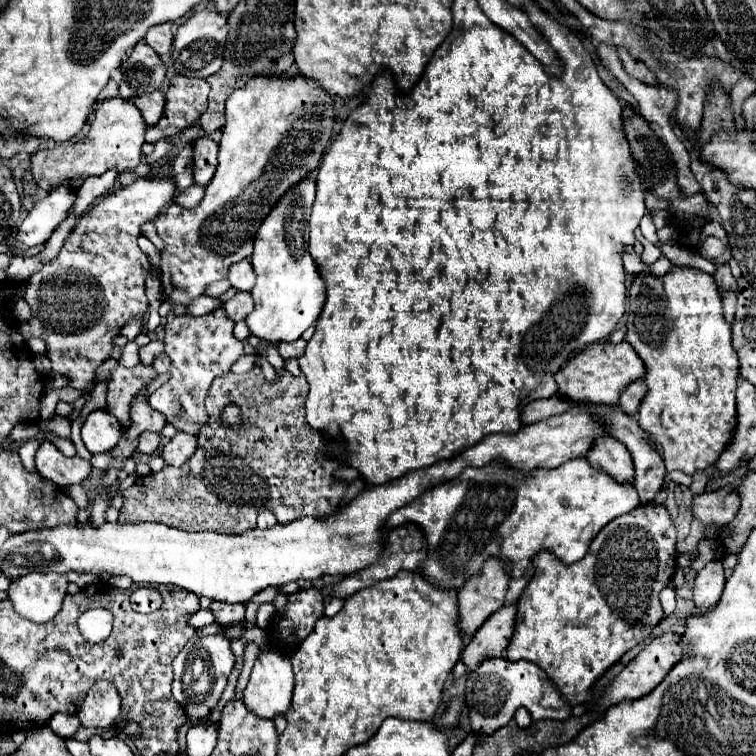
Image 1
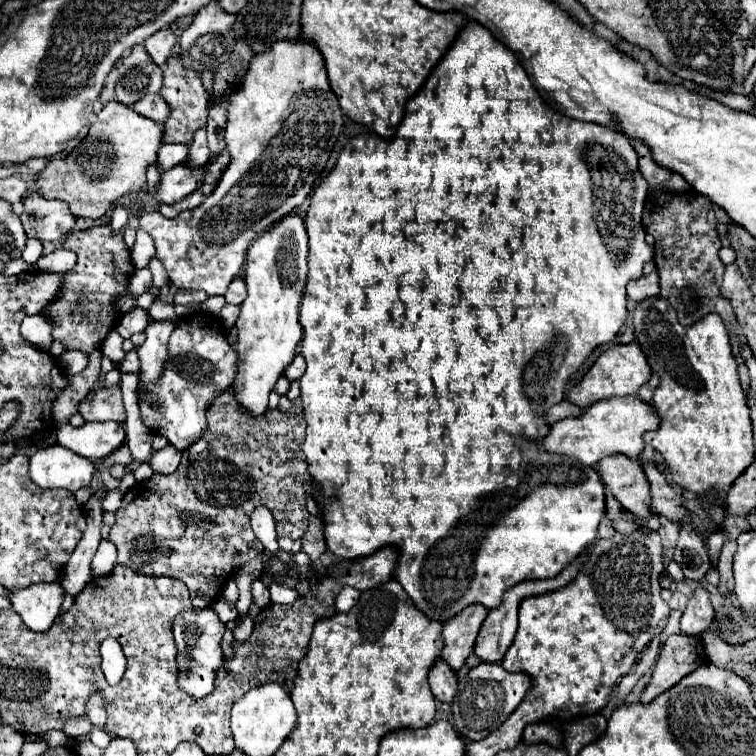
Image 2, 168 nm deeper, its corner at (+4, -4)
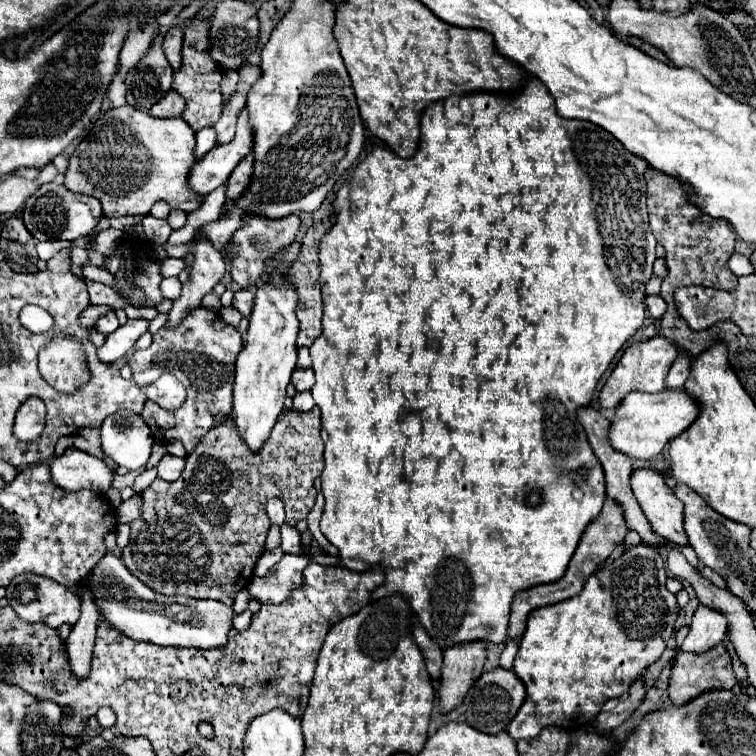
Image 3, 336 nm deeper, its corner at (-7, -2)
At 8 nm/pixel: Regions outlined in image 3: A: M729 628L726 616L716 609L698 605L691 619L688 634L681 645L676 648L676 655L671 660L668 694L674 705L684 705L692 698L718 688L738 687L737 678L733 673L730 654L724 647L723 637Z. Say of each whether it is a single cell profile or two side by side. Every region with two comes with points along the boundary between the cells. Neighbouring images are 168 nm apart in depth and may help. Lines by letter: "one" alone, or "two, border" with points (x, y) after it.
A: two, border (720, 642), (713, 644), (703, 652), (687, 651), (678, 647)

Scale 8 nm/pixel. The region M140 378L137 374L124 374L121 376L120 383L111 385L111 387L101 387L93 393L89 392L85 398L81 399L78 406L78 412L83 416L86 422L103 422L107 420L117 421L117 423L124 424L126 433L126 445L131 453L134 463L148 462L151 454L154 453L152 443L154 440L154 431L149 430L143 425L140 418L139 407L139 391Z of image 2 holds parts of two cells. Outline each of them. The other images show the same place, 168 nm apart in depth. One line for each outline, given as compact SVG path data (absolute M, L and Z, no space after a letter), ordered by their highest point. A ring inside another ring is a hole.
M124 374L121 376L120 386L122 390L123 404L126 409L127 419L124 422L126 433L126 445L131 453L134 463L148 462L151 454L154 453L152 443L154 431L143 425L140 418L139 391L140 378L137 374Z
M120 383L111 385L111 387L101 387L93 393L89 392L79 402L78 412L86 422L113 420L124 424L127 415Z

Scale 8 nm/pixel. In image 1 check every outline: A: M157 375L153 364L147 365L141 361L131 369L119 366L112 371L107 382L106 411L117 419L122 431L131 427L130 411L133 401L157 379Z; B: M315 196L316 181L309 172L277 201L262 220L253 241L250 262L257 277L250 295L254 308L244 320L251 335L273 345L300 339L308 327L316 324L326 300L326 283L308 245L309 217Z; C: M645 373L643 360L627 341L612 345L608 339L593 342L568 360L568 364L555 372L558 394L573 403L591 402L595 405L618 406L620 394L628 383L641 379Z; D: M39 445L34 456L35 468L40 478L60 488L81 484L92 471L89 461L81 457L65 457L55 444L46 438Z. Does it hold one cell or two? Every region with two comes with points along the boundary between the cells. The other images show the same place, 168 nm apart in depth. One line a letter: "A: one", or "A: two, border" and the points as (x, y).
A: one
B: one
C: one
D: one

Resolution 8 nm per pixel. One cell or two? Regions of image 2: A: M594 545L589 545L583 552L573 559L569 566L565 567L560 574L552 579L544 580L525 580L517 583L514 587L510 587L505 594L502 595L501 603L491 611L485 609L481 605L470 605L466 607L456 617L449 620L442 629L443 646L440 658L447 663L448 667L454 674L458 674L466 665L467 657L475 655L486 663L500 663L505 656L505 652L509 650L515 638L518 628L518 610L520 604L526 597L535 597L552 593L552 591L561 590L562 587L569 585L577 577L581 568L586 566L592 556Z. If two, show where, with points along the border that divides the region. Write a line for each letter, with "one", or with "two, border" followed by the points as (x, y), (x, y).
A: two, border (490, 611), (482, 621), (476, 634), (473, 645), (474, 654)

